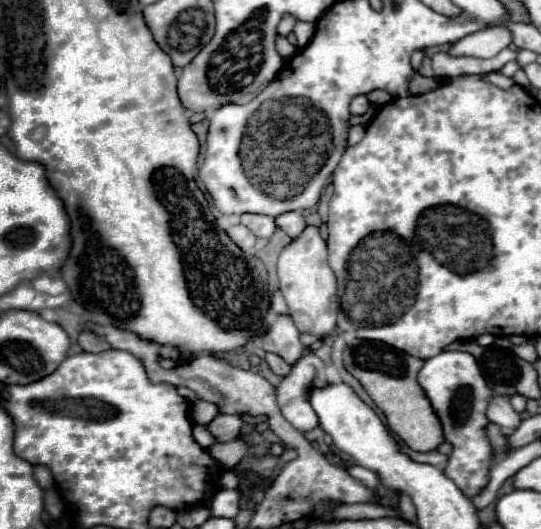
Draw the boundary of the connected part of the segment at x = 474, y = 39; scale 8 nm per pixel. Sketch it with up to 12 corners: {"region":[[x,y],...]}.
{"region":[[505,27],[451,43],[453,57],[495,57],[511,43]]}

